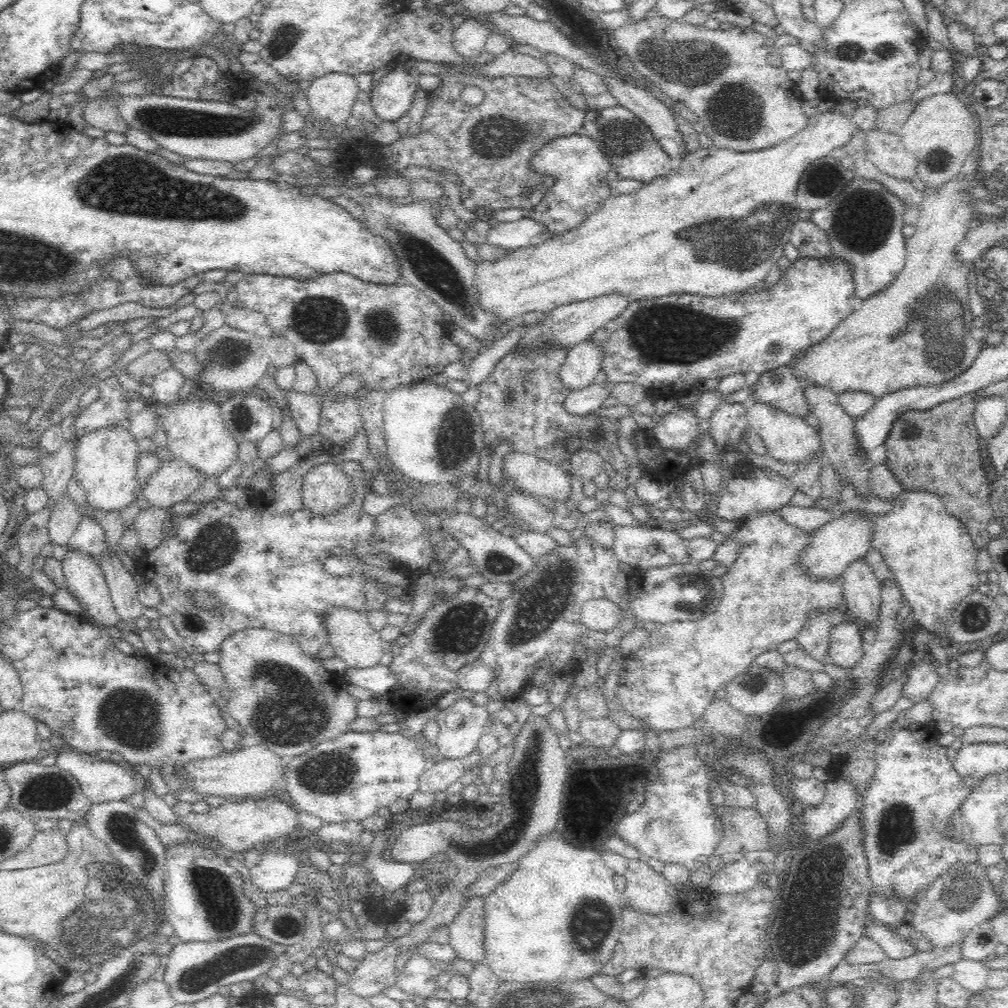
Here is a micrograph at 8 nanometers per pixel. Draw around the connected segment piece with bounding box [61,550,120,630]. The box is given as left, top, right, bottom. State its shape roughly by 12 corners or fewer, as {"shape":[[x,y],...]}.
{"shape":[[68,550],[66,588],[98,629],[120,622],[101,562]]}

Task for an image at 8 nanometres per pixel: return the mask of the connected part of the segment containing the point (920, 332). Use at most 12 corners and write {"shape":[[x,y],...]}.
{"shape":[[925,187],[904,268],[790,364],[879,399],[972,366],[977,216]]}

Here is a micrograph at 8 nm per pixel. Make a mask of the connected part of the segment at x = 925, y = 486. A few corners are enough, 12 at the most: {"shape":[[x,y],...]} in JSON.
{"shape":[[977,397],[904,412],[885,463],[936,494],[980,551],[997,514]]}

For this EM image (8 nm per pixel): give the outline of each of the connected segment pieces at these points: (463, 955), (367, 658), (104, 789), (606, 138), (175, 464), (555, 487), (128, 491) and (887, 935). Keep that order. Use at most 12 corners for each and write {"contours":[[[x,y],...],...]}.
{"contours":[[[482,895],[468,898],[449,924],[458,959],[484,959]],[[347,608],[322,619],[347,668],[380,665],[383,640],[366,615]],[[54,753],[92,804],[136,792],[133,772],[95,755]],[[619,104],[597,112],[618,178],[649,183],[674,162]],[[182,459],[160,462],[143,499],[162,509],[186,503],[202,486]],[[513,450],[503,458],[503,479],[522,494],[566,503],[567,470]],[[128,428],[76,438],[73,475],[89,506],[136,501],[144,447]],[[887,925],[864,926],[891,959],[918,951],[902,931]]]}

